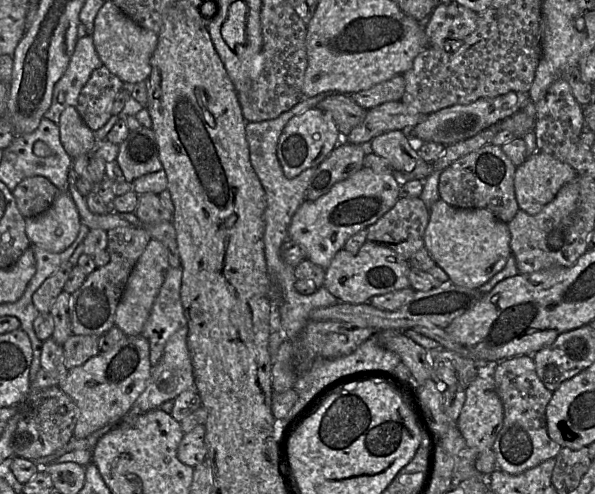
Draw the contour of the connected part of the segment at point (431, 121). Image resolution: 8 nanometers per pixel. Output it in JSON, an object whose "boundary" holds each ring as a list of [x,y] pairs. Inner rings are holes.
{"boundary":[[[510,91],[492,98],[481,98],[467,105],[453,105],[427,115],[407,131],[410,138],[424,143],[434,142],[444,146],[456,144],[476,136],[482,130],[499,123],[520,110],[530,100],[527,92]]]}

